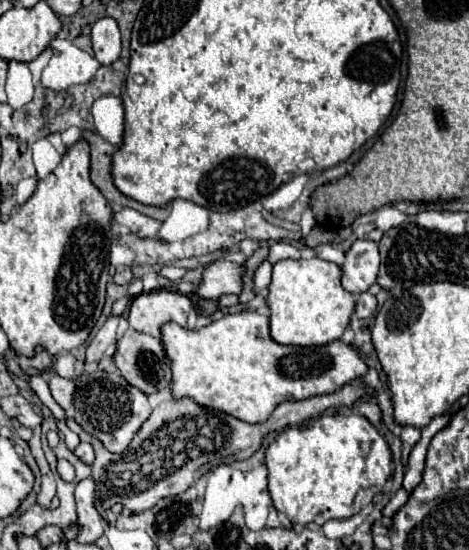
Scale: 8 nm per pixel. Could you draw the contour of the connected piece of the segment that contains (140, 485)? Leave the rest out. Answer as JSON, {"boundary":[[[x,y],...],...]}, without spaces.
{"boundary":[[[360,379],[354,385],[352,383],[344,385],[342,389],[330,395],[318,395],[304,401],[280,403],[276,411],[270,415],[270,419],[258,425],[244,423],[216,409],[200,407],[196,401],[188,397],[160,403],[152,411],[152,415],[144,421],[144,425],[138,429],[138,433],[134,435],[132,443],[128,445],[124,453],[110,453],[98,441],[94,441],[96,459],[92,463],[92,479],[96,483],[96,495],[94,495],[96,511],[106,523],[110,523],[108,513],[112,505],[116,503],[122,503],[124,509],[128,509],[130,513],[144,513],[156,505],[156,499],[176,497],[184,493],[188,487],[192,487],[204,473],[212,471],[216,465],[248,459],[260,449],[268,433],[280,433],[280,429],[302,425],[304,421],[322,415],[330,407],[344,405],[352,409],[354,403],[358,403],[366,395],[368,395],[368,387]]]}

